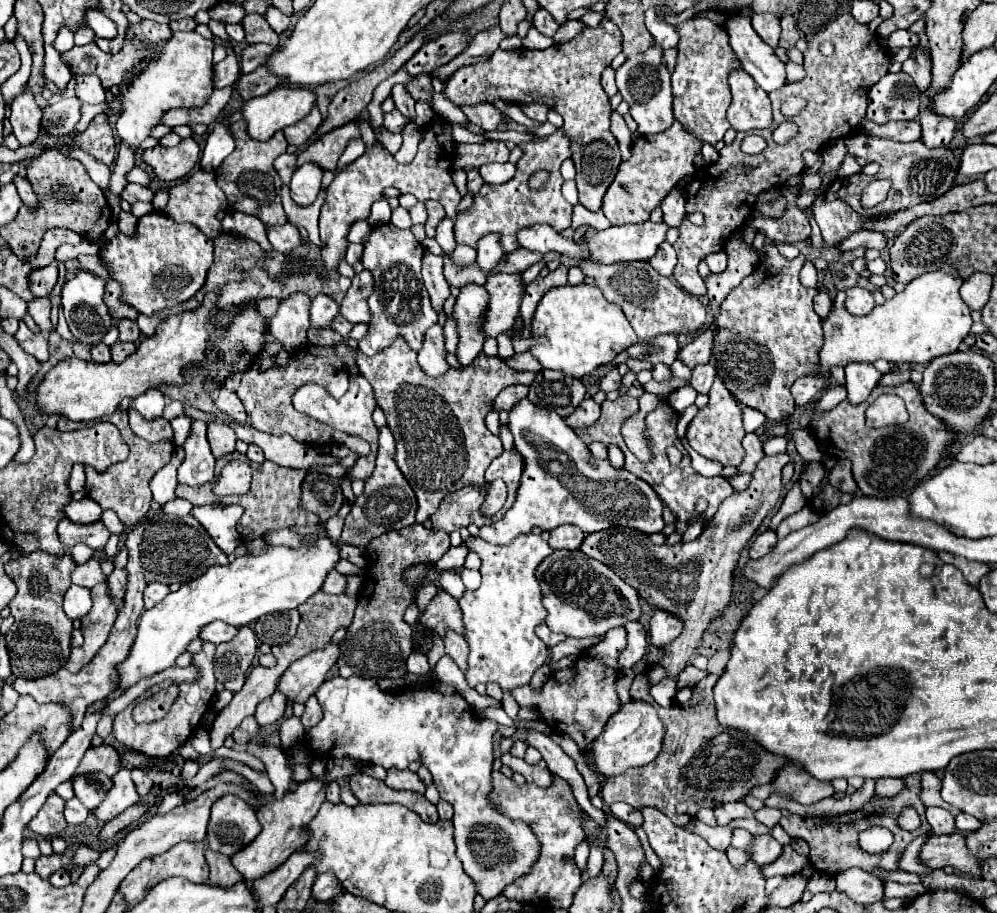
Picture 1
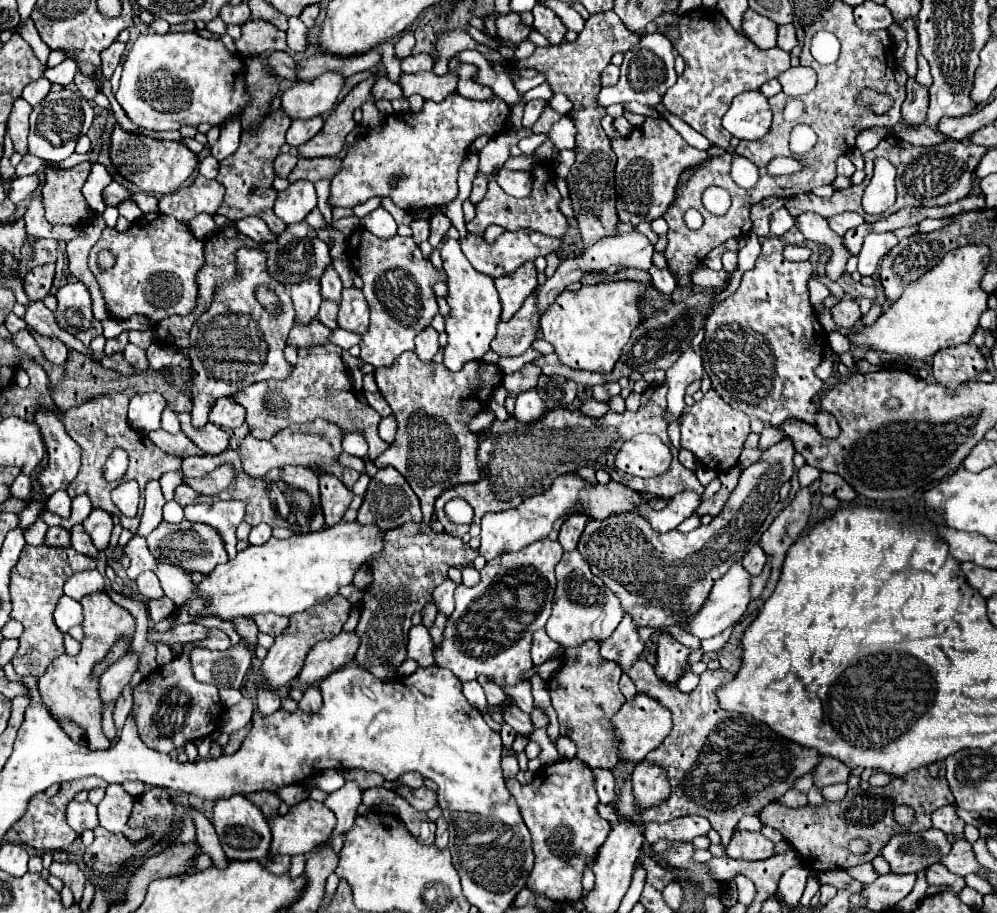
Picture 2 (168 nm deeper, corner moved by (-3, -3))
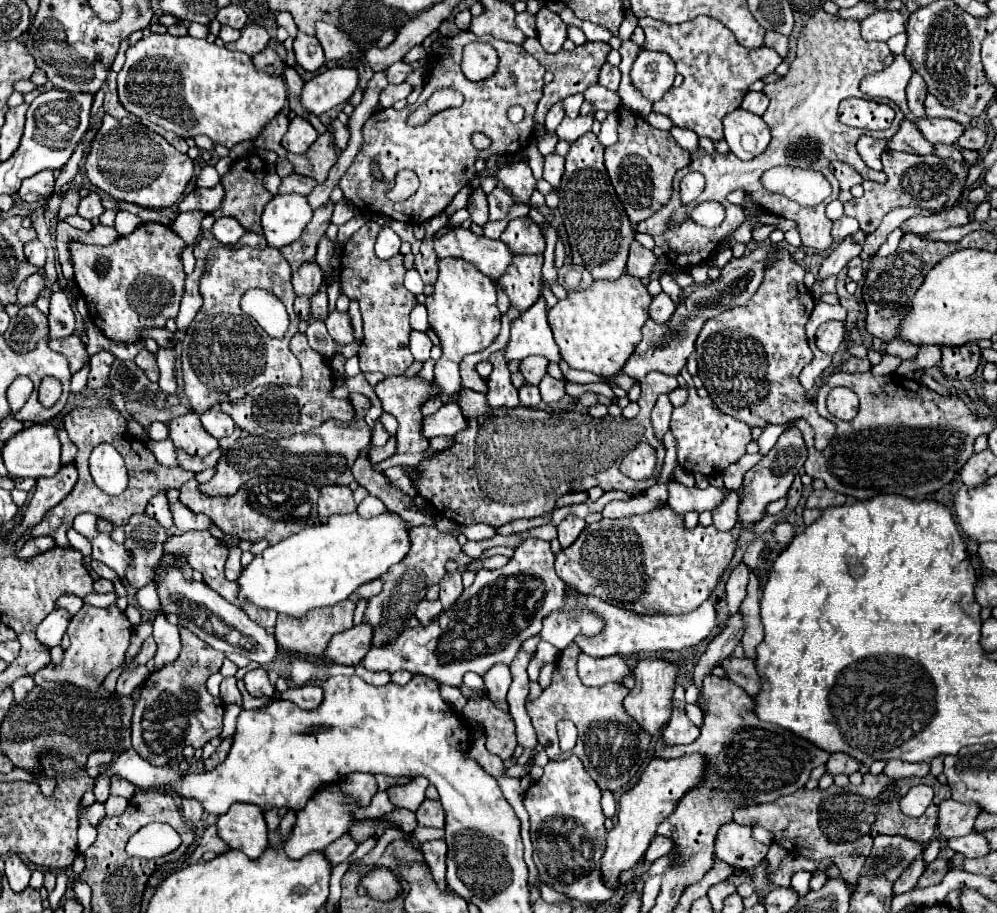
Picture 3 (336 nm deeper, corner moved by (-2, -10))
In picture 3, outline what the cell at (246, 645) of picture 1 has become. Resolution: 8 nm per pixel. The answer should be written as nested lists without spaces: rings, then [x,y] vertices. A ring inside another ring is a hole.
[[[224,678],[220,684],[220,698],[224,704],[240,704],[242,696],[236,686],[236,678]]]

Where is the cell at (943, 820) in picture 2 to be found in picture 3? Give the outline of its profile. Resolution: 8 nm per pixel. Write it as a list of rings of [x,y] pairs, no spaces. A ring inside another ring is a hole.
[[[944,800],[940,804],[938,812],[938,832],[942,838],[956,838],[956,836],[966,836],[972,832],[976,816],[980,814],[980,806],[976,804],[966,804],[966,802],[956,802],[956,800]]]

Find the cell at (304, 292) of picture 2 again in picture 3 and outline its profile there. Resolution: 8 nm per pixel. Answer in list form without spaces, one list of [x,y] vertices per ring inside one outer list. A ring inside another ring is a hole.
[[[316,260],[304,262],[300,270],[292,274],[292,286],[296,296],[314,296],[324,282],[324,272],[320,272],[320,266]]]

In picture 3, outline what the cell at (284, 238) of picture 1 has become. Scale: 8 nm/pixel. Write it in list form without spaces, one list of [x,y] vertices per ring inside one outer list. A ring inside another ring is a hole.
[[[218,218],[212,226],[212,234],[220,244],[236,244],[244,234],[244,228],[234,218]]]

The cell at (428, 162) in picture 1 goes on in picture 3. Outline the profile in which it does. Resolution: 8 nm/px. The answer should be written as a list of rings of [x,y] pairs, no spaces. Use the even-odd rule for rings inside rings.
[[[458,32],[456,36],[444,38],[442,46],[448,50],[448,54],[438,54],[430,60],[428,66],[428,80],[416,100],[416,104],[408,104],[404,110],[394,108],[382,108],[376,110],[368,122],[364,124],[364,146],[356,154],[352,166],[346,170],[346,174],[340,178],[340,188],[344,192],[344,198],[358,208],[360,212],[382,212],[394,220],[406,222],[406,224],[424,224],[432,216],[440,214],[452,198],[476,176],[474,162],[478,158],[488,160],[490,156],[512,156],[522,152],[534,132],[534,110],[538,100],[542,98],[544,88],[544,66],[532,58],[522,46],[510,44],[504,40],[496,40],[492,36],[478,38],[472,32]],[[468,42],[490,42],[500,56],[500,68],[498,72],[484,80],[484,82],[470,82],[464,78],[460,70],[460,58],[462,48]],[[436,88],[456,88],[464,94],[464,104],[458,108],[444,110],[440,114],[434,114],[426,124],[422,126],[408,126],[406,118],[412,110],[416,110],[426,98],[430,98],[430,92]],[[520,104],[526,110],[526,116],[520,124],[512,124],[506,118],[506,112],[510,106]],[[474,132],[484,132],[488,138],[492,138],[492,146],[488,150],[476,150],[470,142],[470,136]],[[378,160],[380,170],[388,182],[378,182],[370,174],[370,162]],[[410,168],[420,178],[420,188],[416,194],[412,194],[408,200],[394,204],[386,198],[386,192],[392,188],[394,178],[398,170]]]

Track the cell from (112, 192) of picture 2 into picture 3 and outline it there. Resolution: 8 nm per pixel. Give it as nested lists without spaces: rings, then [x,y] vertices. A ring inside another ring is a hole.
[[[90,192],[86,198],[80,200],[80,206],[78,206],[78,214],[92,220],[92,218],[98,218],[100,214],[104,212],[102,204],[100,204],[100,196],[96,192]]]

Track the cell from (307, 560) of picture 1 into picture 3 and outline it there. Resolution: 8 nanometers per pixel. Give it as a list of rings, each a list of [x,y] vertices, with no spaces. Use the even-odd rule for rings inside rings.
[[[352,512],[352,514],[334,514],[332,518],[328,518],[326,524],[318,524],[318,526],[304,528],[302,532],[292,534],[290,538],[278,542],[276,546],[266,548],[266,550],[262,552],[262,556],[256,556],[256,558],[252,560],[252,564],[246,566],[246,568],[242,570],[242,574],[240,574],[240,578],[238,578],[238,584],[240,584],[240,598],[242,598],[242,600],[248,598],[252,604],[256,604],[256,606],[260,606],[260,608],[270,608],[270,610],[276,610],[278,614],[286,614],[286,616],[290,616],[290,618],[302,618],[310,608],[334,606],[334,604],[346,600],[358,586],[366,584],[366,582],[370,582],[370,580],[374,580],[374,578],[380,578],[380,574],[384,574],[390,566],[398,564],[398,562],[408,554],[408,550],[410,550],[410,536],[408,536],[408,530],[410,530],[410,526],[408,526],[398,514],[394,514],[394,512],[382,512],[382,514],[372,516],[372,518],[362,518],[362,516],[358,516],[356,512]]]

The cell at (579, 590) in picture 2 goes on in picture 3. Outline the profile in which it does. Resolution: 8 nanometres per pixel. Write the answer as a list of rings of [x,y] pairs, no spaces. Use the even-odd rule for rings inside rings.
[[[562,610],[562,612],[552,612],[550,616],[544,618],[540,638],[556,646],[558,650],[564,650],[568,644],[572,644],[572,640],[578,634],[594,636],[602,630],[602,626],[604,622],[600,622],[600,618],[590,612]]]

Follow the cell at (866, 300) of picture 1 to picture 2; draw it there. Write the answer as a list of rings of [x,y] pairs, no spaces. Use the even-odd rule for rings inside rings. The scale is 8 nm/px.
[[[843,299],[843,301],[839,301],[831,309],[831,315],[833,315],[835,323],[839,327],[845,327],[845,329],[851,329],[863,317],[863,313],[859,309],[859,303],[855,299]]]

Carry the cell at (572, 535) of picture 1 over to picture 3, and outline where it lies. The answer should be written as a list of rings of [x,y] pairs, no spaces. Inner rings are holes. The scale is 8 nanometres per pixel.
[[[568,514],[560,524],[558,524],[558,540],[562,544],[562,548],[568,548],[578,536],[580,532],[586,528],[586,522],[574,514]]]

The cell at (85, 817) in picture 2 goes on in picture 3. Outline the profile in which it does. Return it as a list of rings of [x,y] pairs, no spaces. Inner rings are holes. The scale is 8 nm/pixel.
[[[100,802],[92,804],[92,806],[86,810],[86,816],[88,816],[90,824],[98,826],[98,822],[100,822],[100,820],[106,816],[106,812],[104,812],[104,804],[100,804]]]

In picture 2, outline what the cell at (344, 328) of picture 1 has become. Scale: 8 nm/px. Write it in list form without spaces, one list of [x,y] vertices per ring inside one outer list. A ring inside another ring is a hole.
[[[323,301],[317,319],[319,319],[323,325],[327,325],[329,329],[339,329],[337,311],[339,311],[339,305],[337,305],[337,303],[333,303],[333,301]]]

